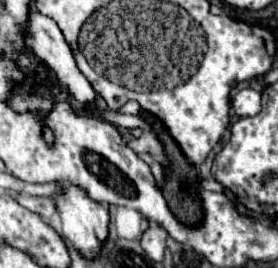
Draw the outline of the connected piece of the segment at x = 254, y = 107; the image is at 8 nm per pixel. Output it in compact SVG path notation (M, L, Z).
M253 88L239 90L231 100L231 106L237 116L257 116L261 112L261 94Z

